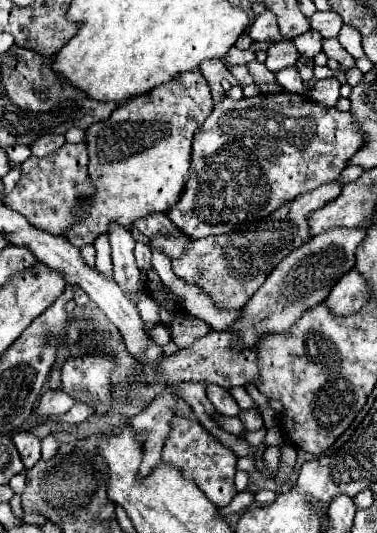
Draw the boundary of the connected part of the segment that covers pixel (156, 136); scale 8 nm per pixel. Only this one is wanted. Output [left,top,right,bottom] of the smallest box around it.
[62,70,210,248]

